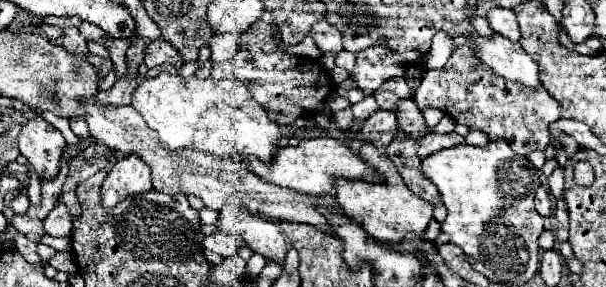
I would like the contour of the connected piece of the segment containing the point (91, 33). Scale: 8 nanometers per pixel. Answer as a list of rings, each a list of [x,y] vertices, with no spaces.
[[[82,22],[80,26],[80,34],[86,38],[86,40],[94,40],[98,44],[106,44],[106,40],[112,40],[108,34],[104,34],[100,28],[96,28],[94,24],[86,24]]]

